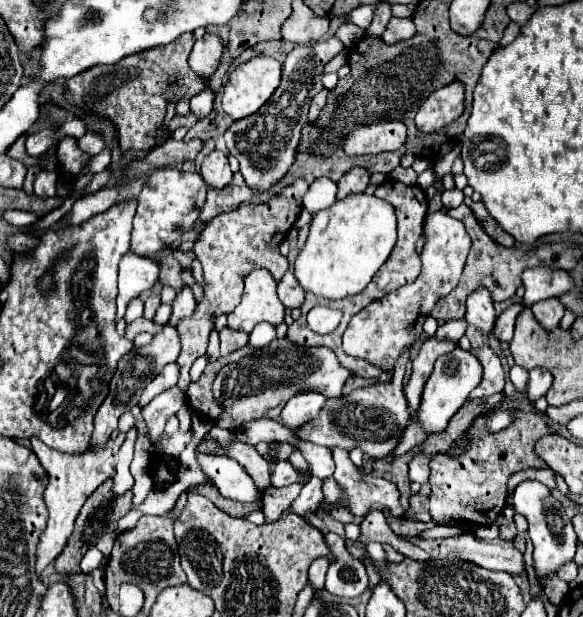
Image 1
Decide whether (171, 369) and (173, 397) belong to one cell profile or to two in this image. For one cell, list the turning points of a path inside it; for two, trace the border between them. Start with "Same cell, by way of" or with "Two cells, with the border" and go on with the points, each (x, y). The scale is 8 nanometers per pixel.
Two cells, with the border (142, 408), (147, 406), (158, 394), (164, 393), (164, 390), (177, 385)

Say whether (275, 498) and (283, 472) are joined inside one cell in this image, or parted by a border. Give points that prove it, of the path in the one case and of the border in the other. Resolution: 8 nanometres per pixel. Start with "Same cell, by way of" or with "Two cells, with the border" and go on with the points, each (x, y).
Two cells, with the border (271, 486), (273, 486), (276, 489), (285, 488), (286, 486), (290, 486), (290, 484), (295, 484), (296, 482), (303, 482), (304, 480)

